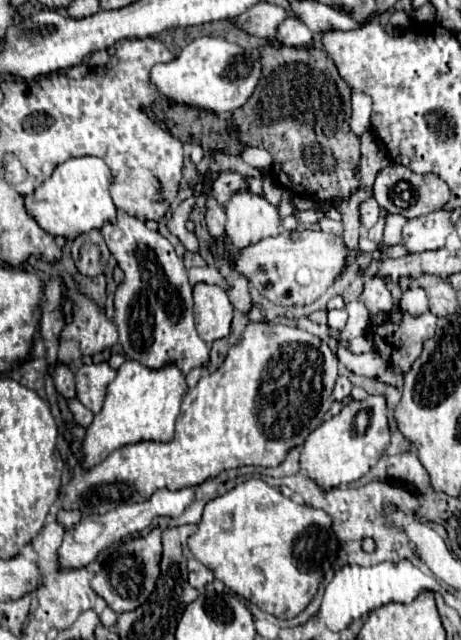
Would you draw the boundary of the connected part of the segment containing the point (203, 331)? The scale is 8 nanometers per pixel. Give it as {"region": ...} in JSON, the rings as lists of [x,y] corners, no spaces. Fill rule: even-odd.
{"region":[[[197,283],[193,287],[193,315],[199,337],[211,345],[215,339],[229,335],[233,305],[227,291],[215,285]]]}

